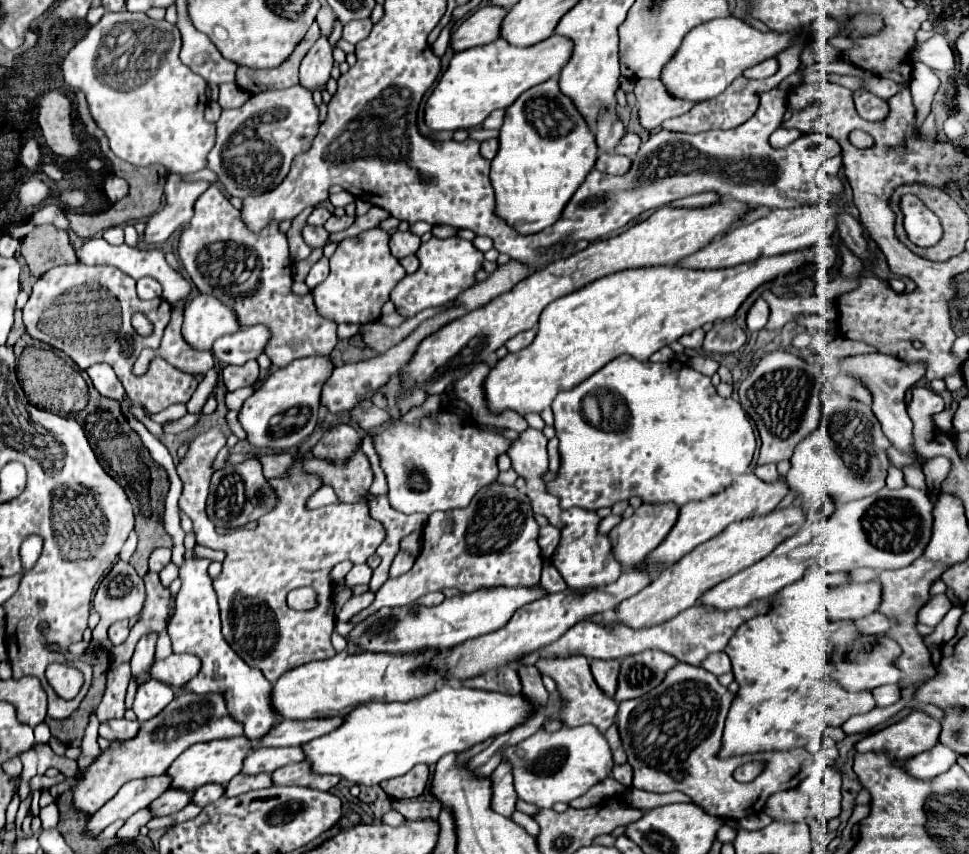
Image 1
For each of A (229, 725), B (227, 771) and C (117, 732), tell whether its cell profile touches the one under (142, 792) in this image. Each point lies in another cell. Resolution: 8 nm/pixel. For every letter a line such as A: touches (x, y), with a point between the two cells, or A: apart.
A: touches (124, 785)
B: touches (171, 778)
C: apart

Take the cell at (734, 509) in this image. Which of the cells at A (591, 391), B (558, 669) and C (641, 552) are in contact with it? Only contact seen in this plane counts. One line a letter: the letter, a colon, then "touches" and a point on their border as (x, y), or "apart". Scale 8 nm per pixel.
A: touches (717, 492)
B: apart
C: touches (669, 532)

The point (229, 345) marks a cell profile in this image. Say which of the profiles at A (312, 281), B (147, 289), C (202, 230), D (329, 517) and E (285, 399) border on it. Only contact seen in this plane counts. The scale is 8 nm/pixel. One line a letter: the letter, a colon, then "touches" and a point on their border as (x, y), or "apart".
A: apart
B: apart
C: touches (267, 327)
D: apart
E: apart

